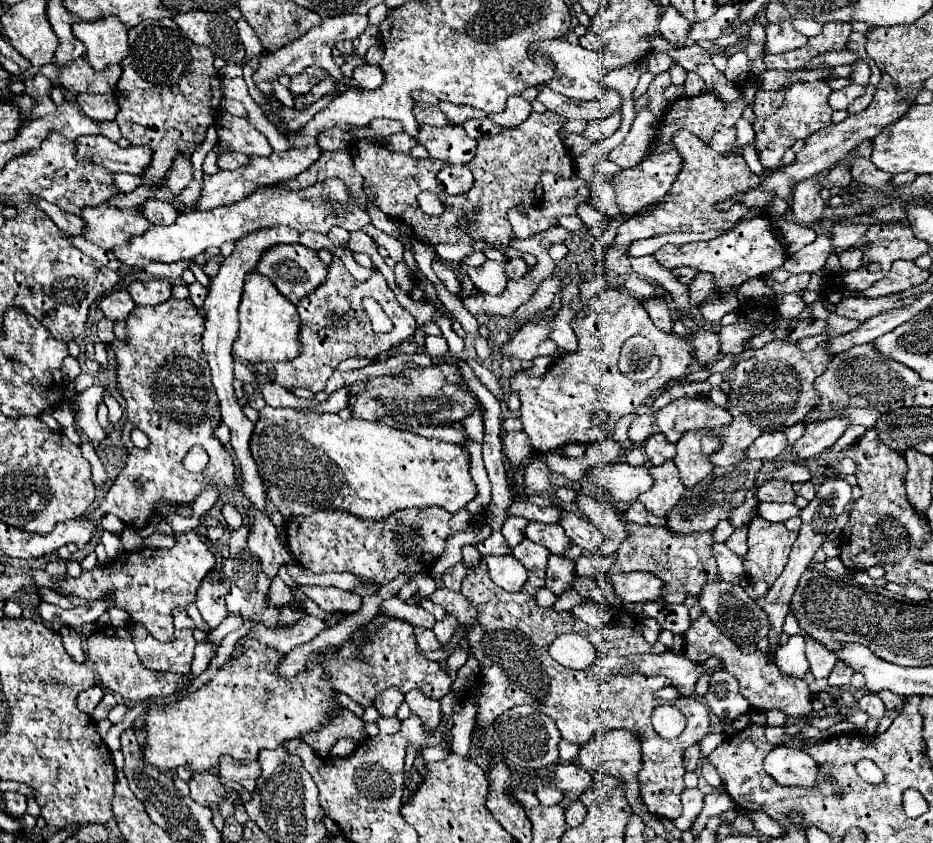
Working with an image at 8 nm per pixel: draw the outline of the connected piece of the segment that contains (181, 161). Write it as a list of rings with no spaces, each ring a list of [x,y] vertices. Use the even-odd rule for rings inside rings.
[[[176,155],[172,169],[168,171],[168,187],[172,195],[180,195],[182,189],[192,181],[192,165],[190,159],[184,159],[182,155]]]

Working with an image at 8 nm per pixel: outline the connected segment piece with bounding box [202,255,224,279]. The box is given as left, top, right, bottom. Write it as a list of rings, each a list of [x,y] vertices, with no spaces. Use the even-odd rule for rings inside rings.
[[[214,255],[214,257],[206,259],[206,263],[202,265],[202,269],[204,269],[204,273],[208,275],[208,279],[214,279],[214,277],[216,277],[216,271],[220,269],[220,263],[222,263],[222,261],[224,261],[222,255]]]

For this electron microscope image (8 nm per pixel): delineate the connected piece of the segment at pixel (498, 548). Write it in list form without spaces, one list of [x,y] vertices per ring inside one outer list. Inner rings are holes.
[[[494,531],[488,539],[480,541],[476,545],[476,549],[480,551],[480,555],[508,555],[510,553],[510,545],[508,541],[504,539],[504,535],[500,531]]]

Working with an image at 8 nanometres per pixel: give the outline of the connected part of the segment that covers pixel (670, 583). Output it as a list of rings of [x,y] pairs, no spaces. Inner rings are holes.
[[[628,523],[628,539],[620,545],[620,553],[616,557],[616,563],[612,565],[612,573],[630,573],[630,571],[646,571],[652,575],[658,575],[664,581],[664,595],[660,595],[660,599],[664,599],[668,593],[676,593],[676,591],[686,591],[686,595],[694,595],[698,597],[704,583],[716,581],[720,579],[718,571],[716,571],[716,561],[712,557],[712,533],[696,533],[696,535],[674,535],[670,533],[666,527],[650,527],[650,525],[636,525],[636,523]]]

